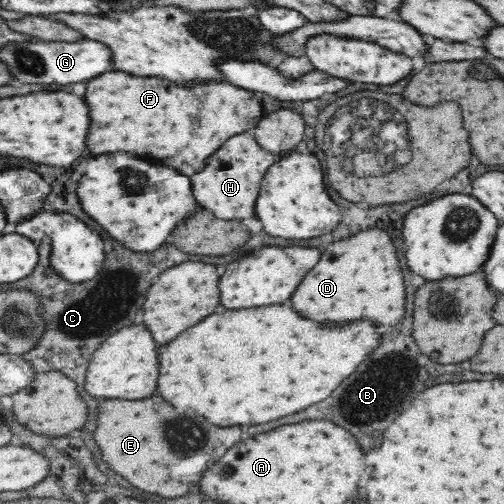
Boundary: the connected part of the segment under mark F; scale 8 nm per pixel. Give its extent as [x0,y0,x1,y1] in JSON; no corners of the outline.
[84,72,258,176]

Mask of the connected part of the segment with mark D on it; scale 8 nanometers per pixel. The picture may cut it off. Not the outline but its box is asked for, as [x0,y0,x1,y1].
[290,230,404,326]

